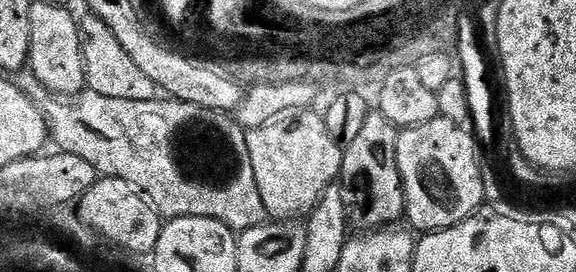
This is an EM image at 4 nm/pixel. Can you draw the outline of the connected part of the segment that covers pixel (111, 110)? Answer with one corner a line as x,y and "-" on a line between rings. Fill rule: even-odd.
25,77
22,88
44,113
51,144
56,144
55,148
59,152
86,159
86,163
90,163
90,167
94,167
100,177
126,179
126,183
130,183
147,197
161,218
213,217
226,223
226,227
234,231
253,229
269,220
262,195
258,195
258,183
254,179
254,167
250,163
245,130
231,116
175,99
106,99
106,95
91,91
72,96
53,96
35,77
-
187,125
188,134
184,137
183,149
180,146
180,132

